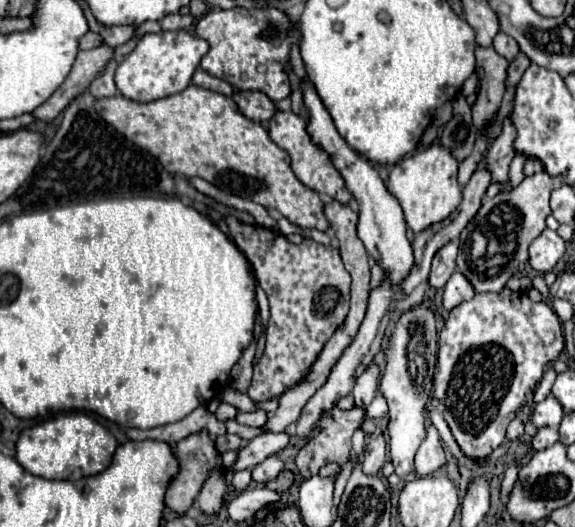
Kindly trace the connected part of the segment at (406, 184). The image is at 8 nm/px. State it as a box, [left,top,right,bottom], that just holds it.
[386,144,462,232]

